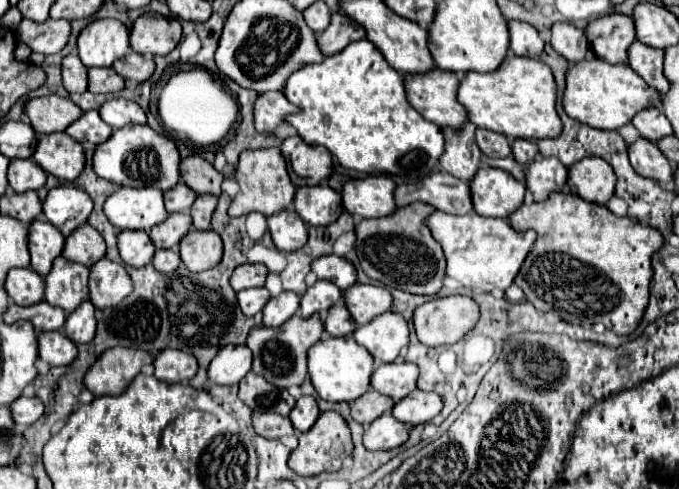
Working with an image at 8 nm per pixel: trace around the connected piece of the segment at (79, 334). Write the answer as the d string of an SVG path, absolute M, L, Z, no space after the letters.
M83 301L77 311L73 311L67 321L65 321L65 335L77 343L91 343L91 339L95 339L95 331L97 331L97 323L95 323L95 307L91 301Z

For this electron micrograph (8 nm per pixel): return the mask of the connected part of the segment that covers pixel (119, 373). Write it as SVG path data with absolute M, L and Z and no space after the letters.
M113 347L97 359L97 363L85 375L83 383L97 397L121 395L131 385L135 375L141 373L143 365L151 365L151 363L153 363L153 355L147 351Z

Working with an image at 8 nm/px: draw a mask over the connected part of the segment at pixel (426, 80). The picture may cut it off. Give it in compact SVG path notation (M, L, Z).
M435 69L425 75L405 75L409 103L431 123L461 131L467 123L467 109L457 103L459 77Z

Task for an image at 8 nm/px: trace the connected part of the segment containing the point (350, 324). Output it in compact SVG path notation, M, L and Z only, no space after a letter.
M339 301L335 307L329 309L327 319L325 319L325 331L331 337L353 335L355 327L357 327L357 323L355 323L355 319L351 319L351 313L347 311L347 307L345 307L343 301Z

